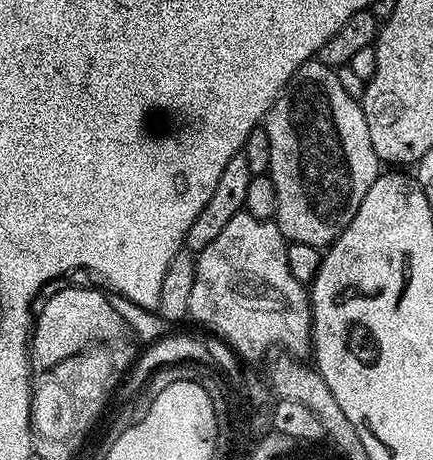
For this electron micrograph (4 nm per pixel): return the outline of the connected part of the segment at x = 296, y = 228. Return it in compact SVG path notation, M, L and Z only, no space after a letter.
M312 60L301 64L301 68L289 80L289 84L271 105L265 119L269 136L269 164L273 188L277 192L277 208L273 221L288 243L313 244L326 248L349 228L365 192L373 188L381 173L377 152L373 152L373 140L369 140L369 124L365 124L360 99L343 87L336 71L330 66Z

